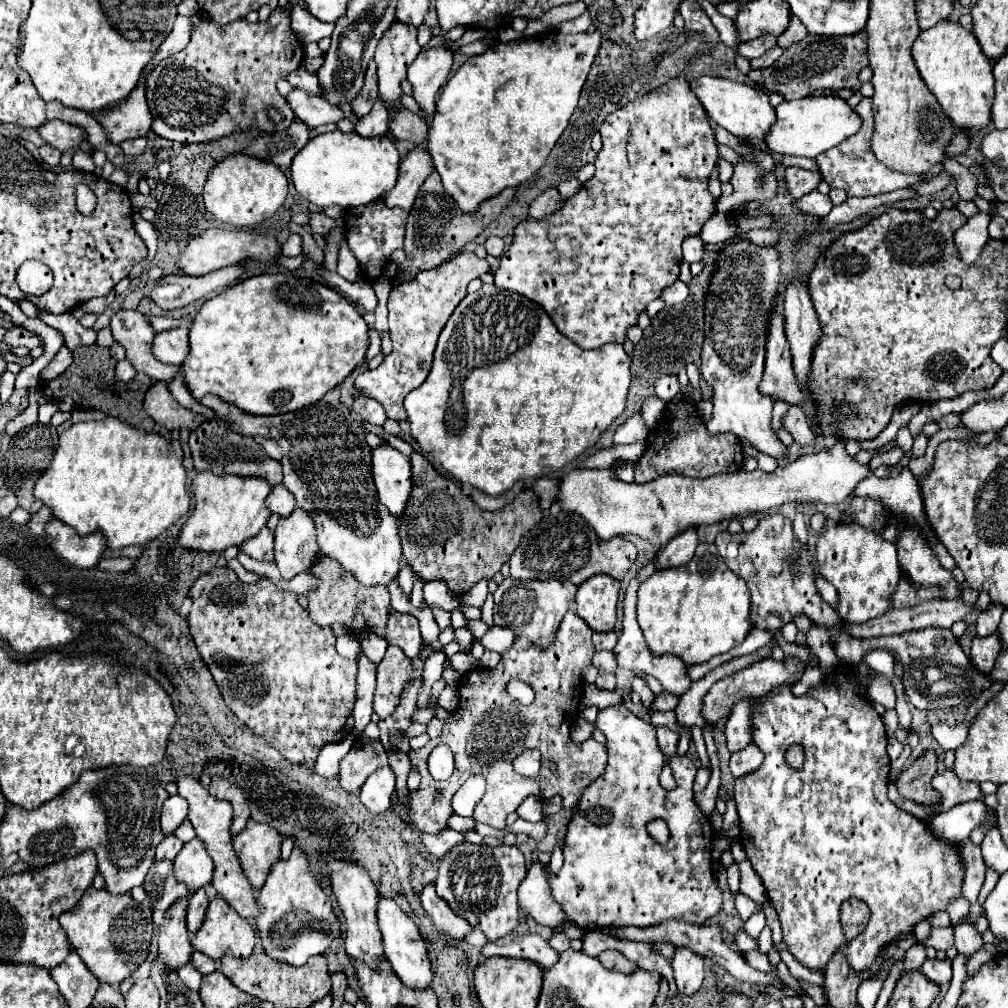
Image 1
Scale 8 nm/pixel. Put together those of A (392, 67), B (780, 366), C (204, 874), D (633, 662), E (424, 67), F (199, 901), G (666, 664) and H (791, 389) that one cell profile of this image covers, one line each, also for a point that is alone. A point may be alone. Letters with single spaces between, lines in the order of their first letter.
A
B H
C
D G
E
F

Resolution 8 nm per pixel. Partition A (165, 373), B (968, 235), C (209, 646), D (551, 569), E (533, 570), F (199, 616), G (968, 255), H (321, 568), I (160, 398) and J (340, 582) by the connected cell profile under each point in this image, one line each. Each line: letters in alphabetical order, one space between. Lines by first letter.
A
B G
C F
D E
H J
I

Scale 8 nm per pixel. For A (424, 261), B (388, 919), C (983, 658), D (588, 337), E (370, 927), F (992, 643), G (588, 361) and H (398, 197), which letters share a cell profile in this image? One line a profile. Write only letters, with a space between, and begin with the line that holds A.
A
B
C F
D
E
G
H

